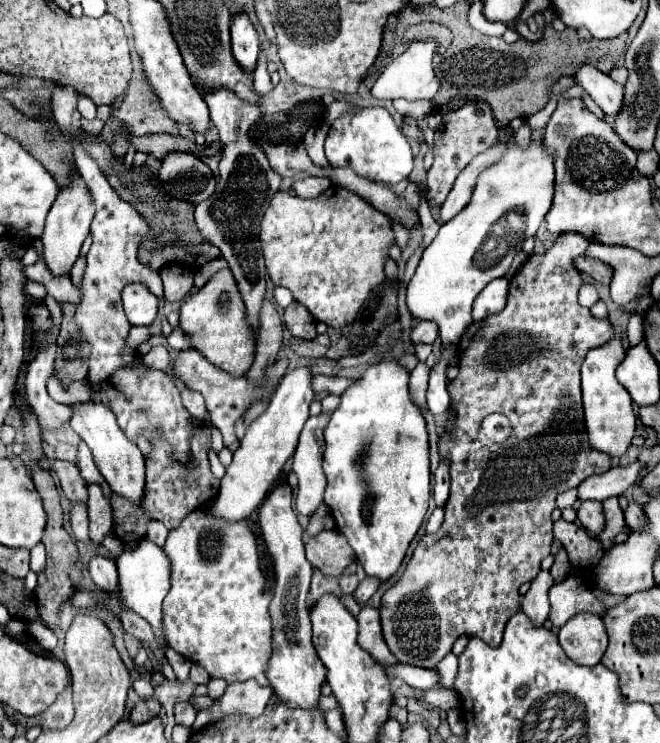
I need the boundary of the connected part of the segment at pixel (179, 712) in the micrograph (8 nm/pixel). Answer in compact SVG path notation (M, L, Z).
M176 703L174 705L174 717L176 717L176 723L180 725L186 725L186 727L192 727L194 719L196 719L196 709L192 707L192 703Z

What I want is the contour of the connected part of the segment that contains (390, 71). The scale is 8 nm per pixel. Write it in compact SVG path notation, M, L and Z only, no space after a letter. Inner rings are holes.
M412 43L406 53L396 57L392 63L384 67L380 77L372 85L372 95L376 99L408 99L408 101L418 101L418 99L432 99L440 83L432 71L432 51L436 49L434 43Z

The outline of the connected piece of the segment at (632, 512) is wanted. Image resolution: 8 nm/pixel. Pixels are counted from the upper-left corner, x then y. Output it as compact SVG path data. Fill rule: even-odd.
M630 503L628 507L626 507L626 511L624 511L624 517L626 517L626 525L630 527L630 529L642 529L644 527L644 513L642 513L642 509L640 509L640 505L636 505L636 503Z

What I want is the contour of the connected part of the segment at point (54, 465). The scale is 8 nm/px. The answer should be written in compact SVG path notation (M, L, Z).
M43 458L40 461L41 468L48 471L56 471L60 477L60 487L64 491L64 495L70 501L88 501L88 491L86 491L86 483L78 473L78 467L74 463L68 461L51 460Z

